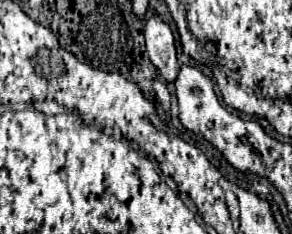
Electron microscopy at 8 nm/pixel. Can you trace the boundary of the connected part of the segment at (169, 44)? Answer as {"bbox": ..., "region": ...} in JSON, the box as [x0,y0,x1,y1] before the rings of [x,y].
{"bbox":[144,16,180,82],"region":[[[152,16],[146,22],[144,38],[146,38],[146,50],[148,50],[150,62],[156,66],[156,70],[162,74],[166,82],[174,82],[180,66],[176,60],[174,34],[170,26],[164,24],[158,16]]]}

